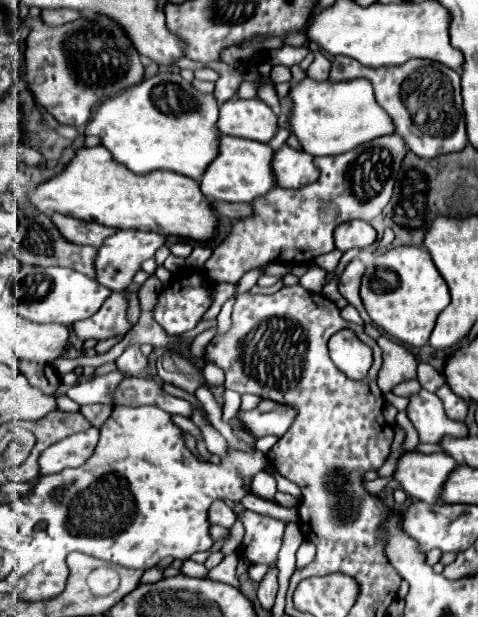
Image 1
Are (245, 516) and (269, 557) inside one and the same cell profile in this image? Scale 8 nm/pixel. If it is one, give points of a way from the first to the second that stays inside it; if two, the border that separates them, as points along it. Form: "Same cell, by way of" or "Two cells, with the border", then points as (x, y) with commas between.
Same cell, by way of (269, 554)

